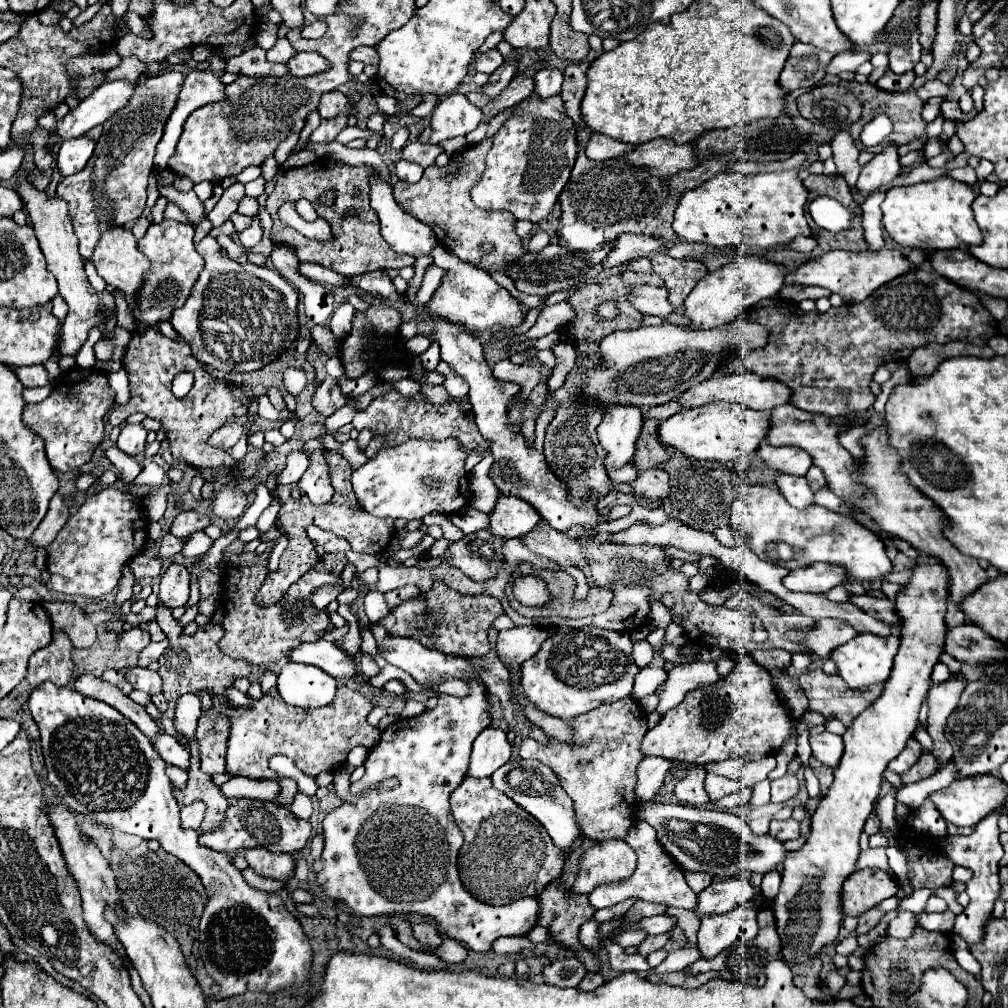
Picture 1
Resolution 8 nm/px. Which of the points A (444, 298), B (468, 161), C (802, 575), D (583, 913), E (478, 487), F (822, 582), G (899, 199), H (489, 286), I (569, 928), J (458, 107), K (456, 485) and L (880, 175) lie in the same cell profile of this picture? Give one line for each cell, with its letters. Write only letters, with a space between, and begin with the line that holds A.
A H
B
C F
D I
E
G
J
K
L

